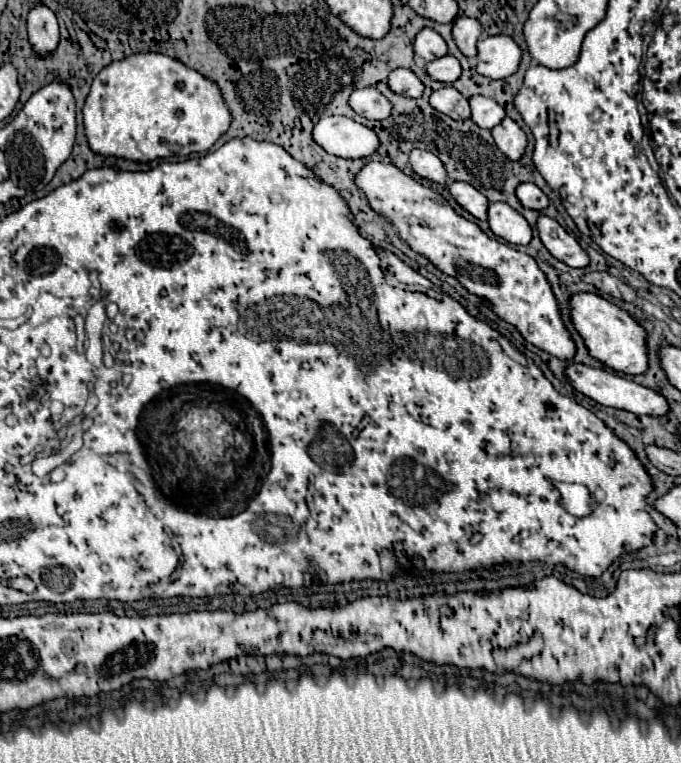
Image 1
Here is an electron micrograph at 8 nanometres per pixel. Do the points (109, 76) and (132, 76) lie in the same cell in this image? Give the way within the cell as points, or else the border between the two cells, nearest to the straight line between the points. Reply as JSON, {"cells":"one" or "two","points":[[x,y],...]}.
{"cells":"one","points":[[120,80]]}

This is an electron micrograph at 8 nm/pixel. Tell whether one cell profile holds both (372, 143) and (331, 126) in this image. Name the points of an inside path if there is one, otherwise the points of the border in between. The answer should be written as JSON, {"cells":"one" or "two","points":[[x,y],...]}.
{"cells":"one","points":[[348,143]]}

